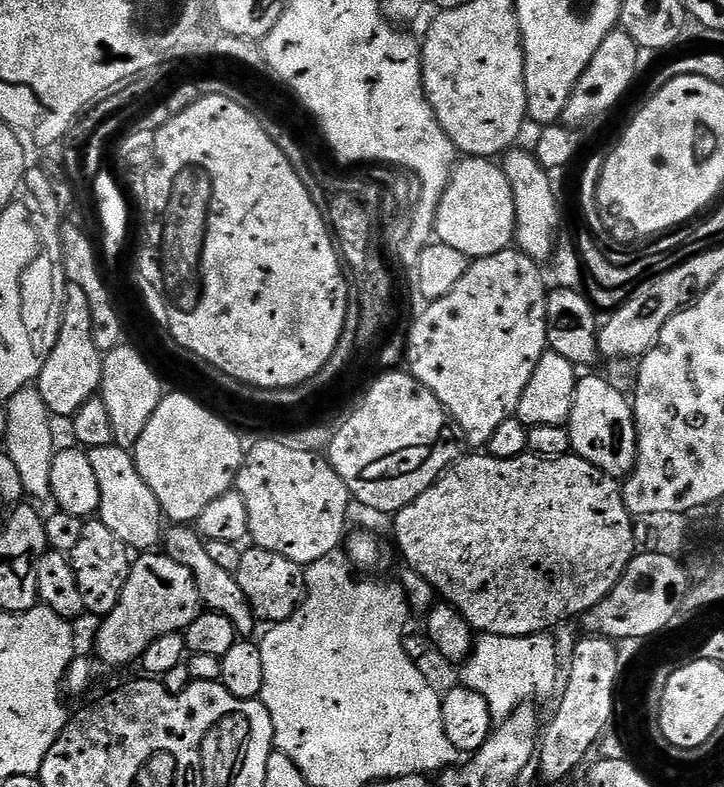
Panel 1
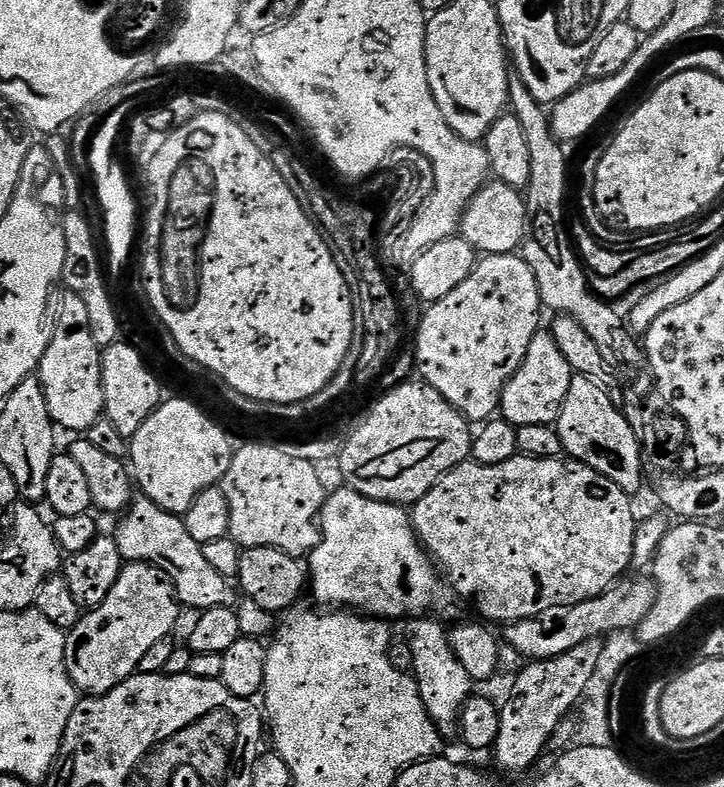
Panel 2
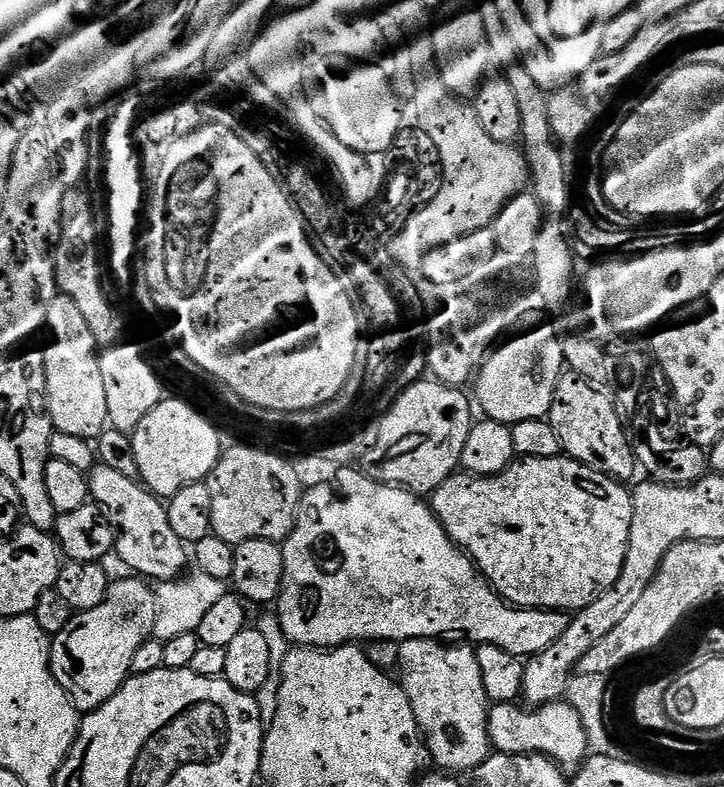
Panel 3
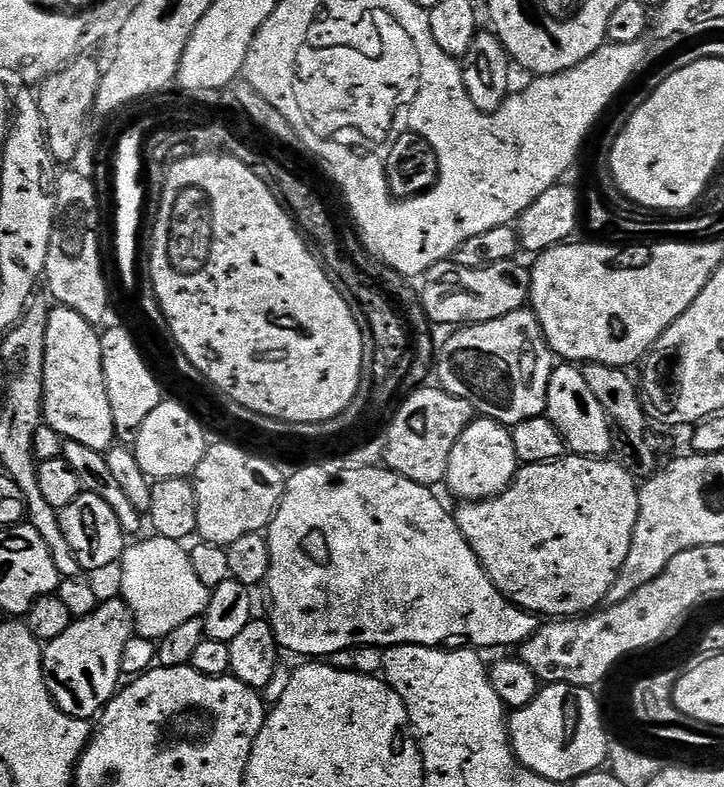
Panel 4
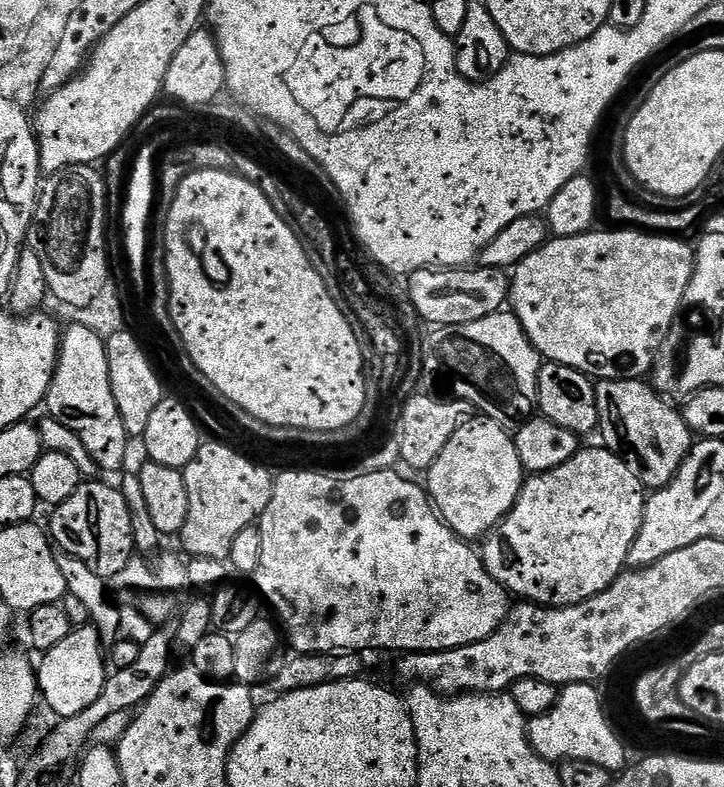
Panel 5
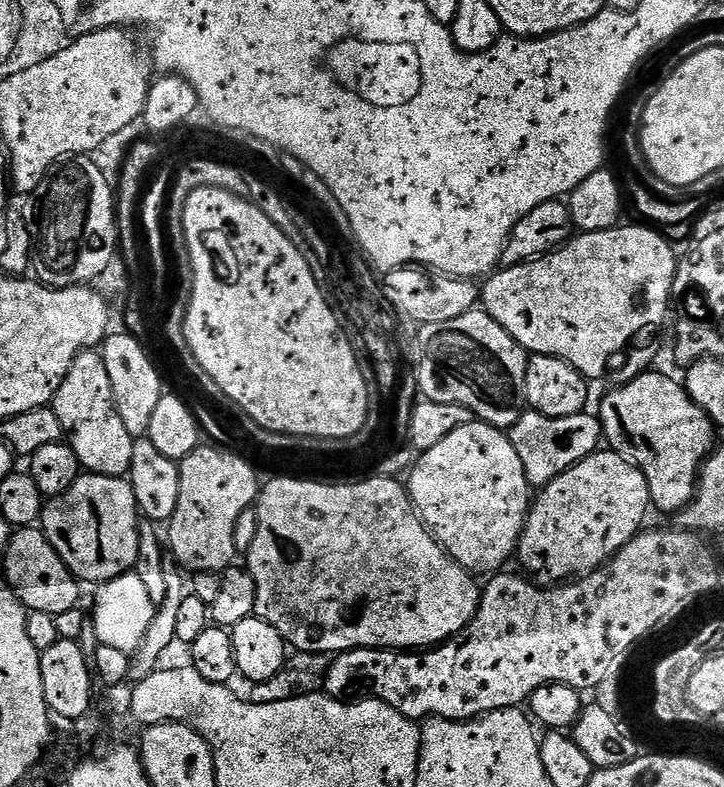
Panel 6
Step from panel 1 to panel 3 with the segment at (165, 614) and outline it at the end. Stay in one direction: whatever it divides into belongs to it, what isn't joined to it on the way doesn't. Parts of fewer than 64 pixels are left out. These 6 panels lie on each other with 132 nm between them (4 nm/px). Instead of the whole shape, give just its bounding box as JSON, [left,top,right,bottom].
[48,578,156,714]

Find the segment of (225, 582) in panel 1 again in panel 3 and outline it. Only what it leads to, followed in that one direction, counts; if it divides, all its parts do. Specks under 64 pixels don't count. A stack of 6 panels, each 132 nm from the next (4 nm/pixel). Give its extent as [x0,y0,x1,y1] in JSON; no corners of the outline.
[87,463,190,582]

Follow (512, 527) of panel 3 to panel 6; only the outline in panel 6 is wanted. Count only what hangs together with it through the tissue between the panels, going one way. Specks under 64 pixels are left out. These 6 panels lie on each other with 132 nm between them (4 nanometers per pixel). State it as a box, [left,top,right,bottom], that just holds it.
[518,450,650,586]

